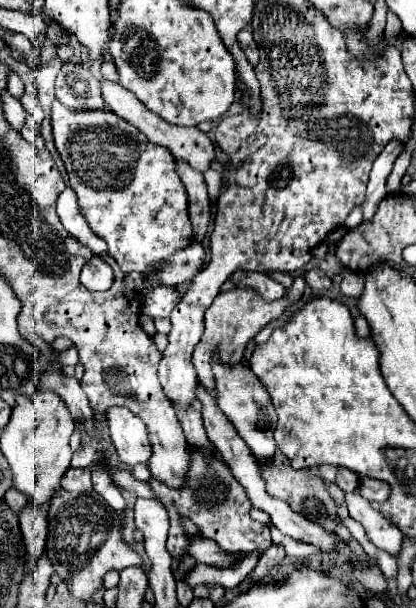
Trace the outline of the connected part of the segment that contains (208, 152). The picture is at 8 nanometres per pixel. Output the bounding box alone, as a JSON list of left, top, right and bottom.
[101,81,215,171]

